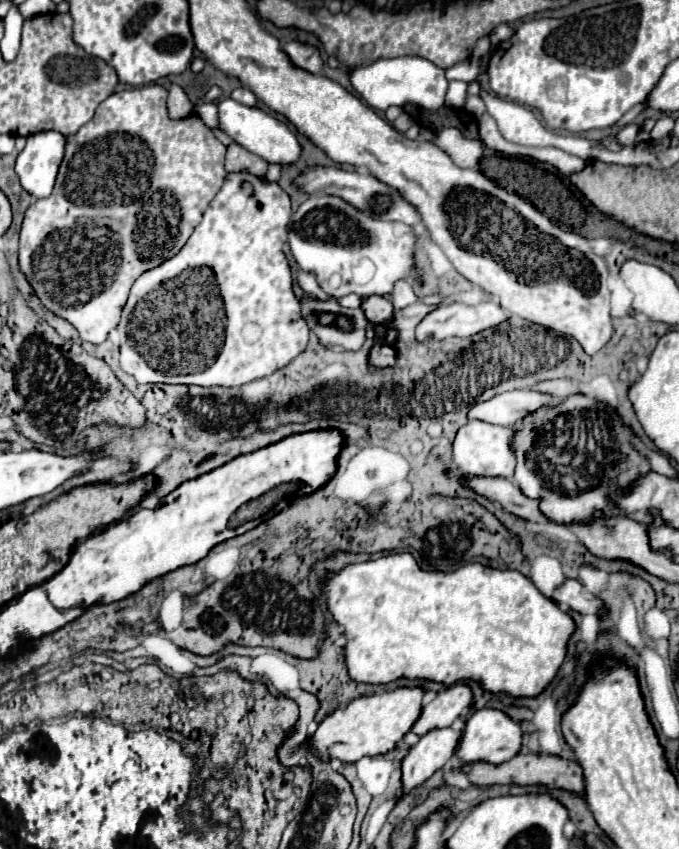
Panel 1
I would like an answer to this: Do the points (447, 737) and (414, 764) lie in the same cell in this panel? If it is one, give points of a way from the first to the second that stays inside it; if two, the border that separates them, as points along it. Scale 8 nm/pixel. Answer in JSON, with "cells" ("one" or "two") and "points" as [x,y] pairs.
{"cells":"one","points":[[429,752]]}

